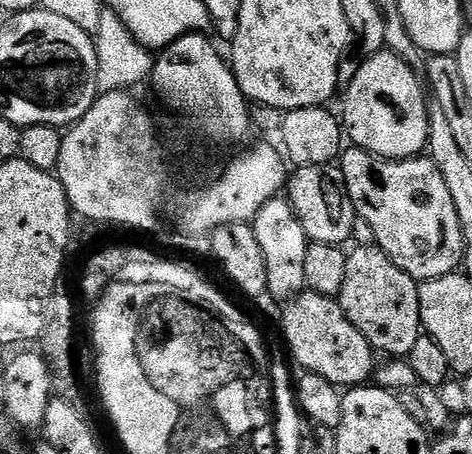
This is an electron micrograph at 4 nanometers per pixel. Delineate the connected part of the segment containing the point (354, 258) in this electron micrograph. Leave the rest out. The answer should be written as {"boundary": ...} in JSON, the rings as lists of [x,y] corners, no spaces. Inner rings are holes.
{"boundary":[[[355,245],[347,253],[348,268],[344,271],[344,288],[340,291],[336,301],[342,305],[342,311],[348,320],[362,333],[364,340],[372,349],[382,356],[393,356],[395,359],[405,359],[412,352],[416,340],[424,336],[422,317],[420,316],[420,296],[418,295],[419,283],[415,282],[408,272],[396,268],[396,264],[388,257],[378,245]]]}

